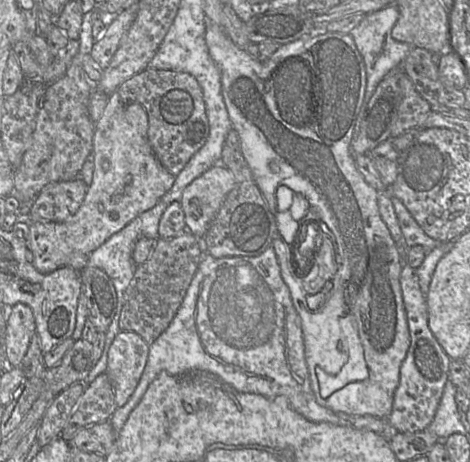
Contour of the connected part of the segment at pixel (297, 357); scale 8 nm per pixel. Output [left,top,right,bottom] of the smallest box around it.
[109,246,398,440]

